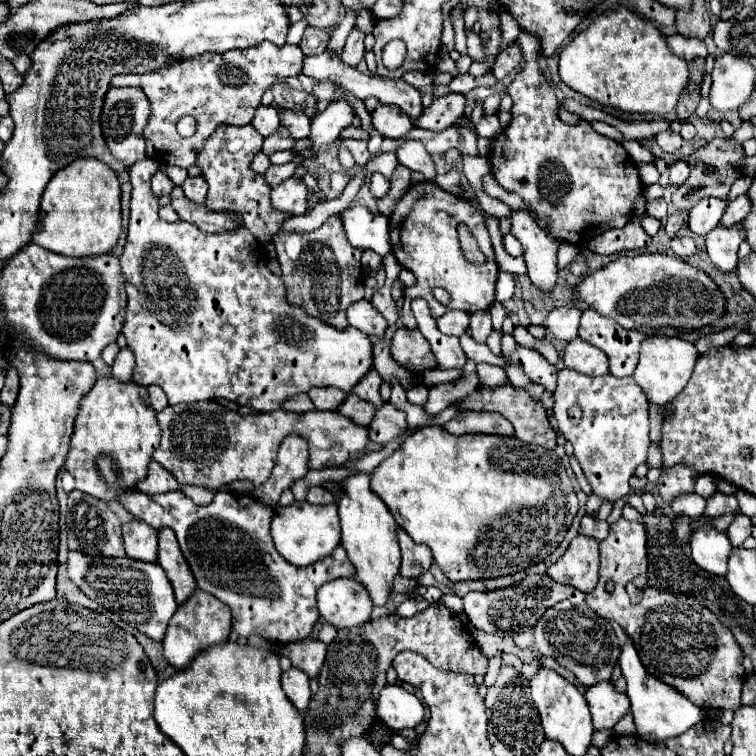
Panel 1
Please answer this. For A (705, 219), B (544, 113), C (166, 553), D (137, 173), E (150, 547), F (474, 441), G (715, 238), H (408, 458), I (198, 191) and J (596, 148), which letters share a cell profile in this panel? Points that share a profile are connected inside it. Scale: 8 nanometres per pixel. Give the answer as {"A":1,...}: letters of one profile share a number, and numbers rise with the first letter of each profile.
{"A":1,"B":2,"C":3,"D":4,"E":5,"F":6,"G":7,"H":6,"I":8,"J":2}

